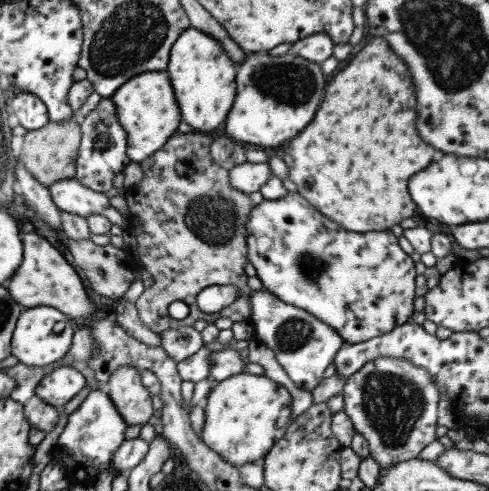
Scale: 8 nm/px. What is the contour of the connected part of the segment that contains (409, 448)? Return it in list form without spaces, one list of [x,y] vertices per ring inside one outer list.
[[[392,356],[374,358],[373,361],[369,361],[357,372],[345,379],[341,393],[342,411],[351,421],[354,433],[359,433],[365,439],[370,457],[380,468],[387,468],[401,461],[411,460],[427,444],[437,441],[435,428],[438,426],[436,414],[439,392],[425,369],[411,365],[404,358],[393,358]]]

